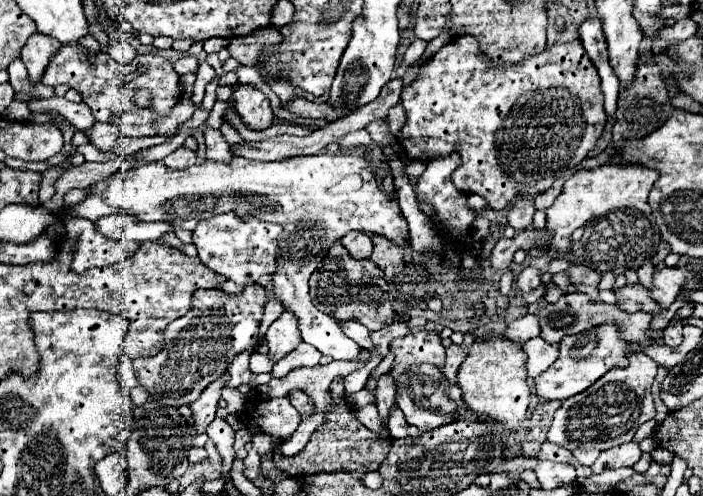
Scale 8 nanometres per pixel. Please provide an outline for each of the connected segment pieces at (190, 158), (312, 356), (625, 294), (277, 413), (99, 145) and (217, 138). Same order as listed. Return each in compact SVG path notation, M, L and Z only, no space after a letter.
M180 147L164 159L164 165L168 169L186 169L190 165L196 165L196 153L186 147Z
M301 342L296 349L284 356L272 369L275 378L286 376L296 367L314 367L319 365L322 354L311 345Z
M636 283L636 285L624 285L620 289L614 287L612 291L616 295L616 305L622 311L626 311L626 313L636 313L640 309L646 309L646 311L658 315L662 311L662 307L656 301L652 301L650 293L640 283Z
M286 397L248 401L246 415L252 425L262 427L262 433L268 433L276 439L288 439L300 425L300 415Z
M96 121L94 127L86 129L84 133L86 133L88 141L92 141L92 145L94 145L98 151L102 151L102 153L110 151L110 149L116 145L118 137L120 137L120 129L118 129L116 125L100 123L100 121Z
M208 129L204 139L206 139L206 159L222 161L222 163L232 161L234 155L232 155L228 143L224 141L224 137L222 137L222 133L218 129Z

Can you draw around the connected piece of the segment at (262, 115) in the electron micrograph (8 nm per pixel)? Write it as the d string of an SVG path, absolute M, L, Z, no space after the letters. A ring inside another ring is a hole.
M238 85L232 97L238 115L248 129L262 131L274 123L274 113L262 91L254 89L252 85Z

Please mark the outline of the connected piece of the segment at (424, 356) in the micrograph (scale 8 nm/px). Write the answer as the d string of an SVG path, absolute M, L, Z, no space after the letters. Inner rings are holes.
M426 329L410 331L408 335L394 339L390 351L396 355L392 369L394 379L398 379L398 375L404 373L408 365L418 361L426 361L436 367L444 365L444 345L440 341L440 335L434 331L426 331Z

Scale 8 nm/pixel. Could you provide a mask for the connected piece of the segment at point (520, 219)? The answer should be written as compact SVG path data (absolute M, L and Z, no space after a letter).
M516 199L508 209L508 225L522 231L532 225L532 215L536 207L532 199Z

